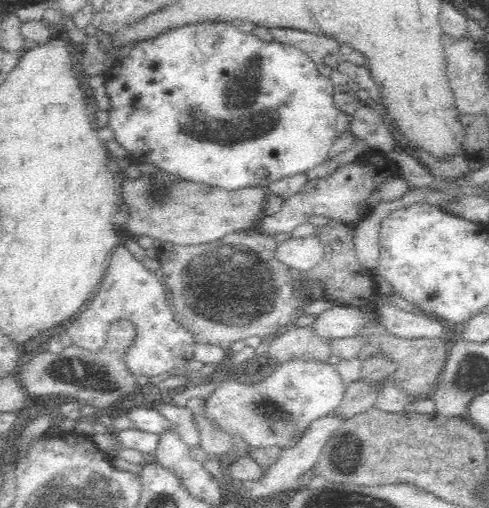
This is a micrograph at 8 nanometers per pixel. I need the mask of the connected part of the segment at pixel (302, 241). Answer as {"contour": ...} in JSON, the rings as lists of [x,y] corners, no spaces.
{"contour":[[[310,236],[291,237],[277,246],[273,256],[287,270],[298,270],[304,274],[319,263],[322,252],[320,243]]]}

